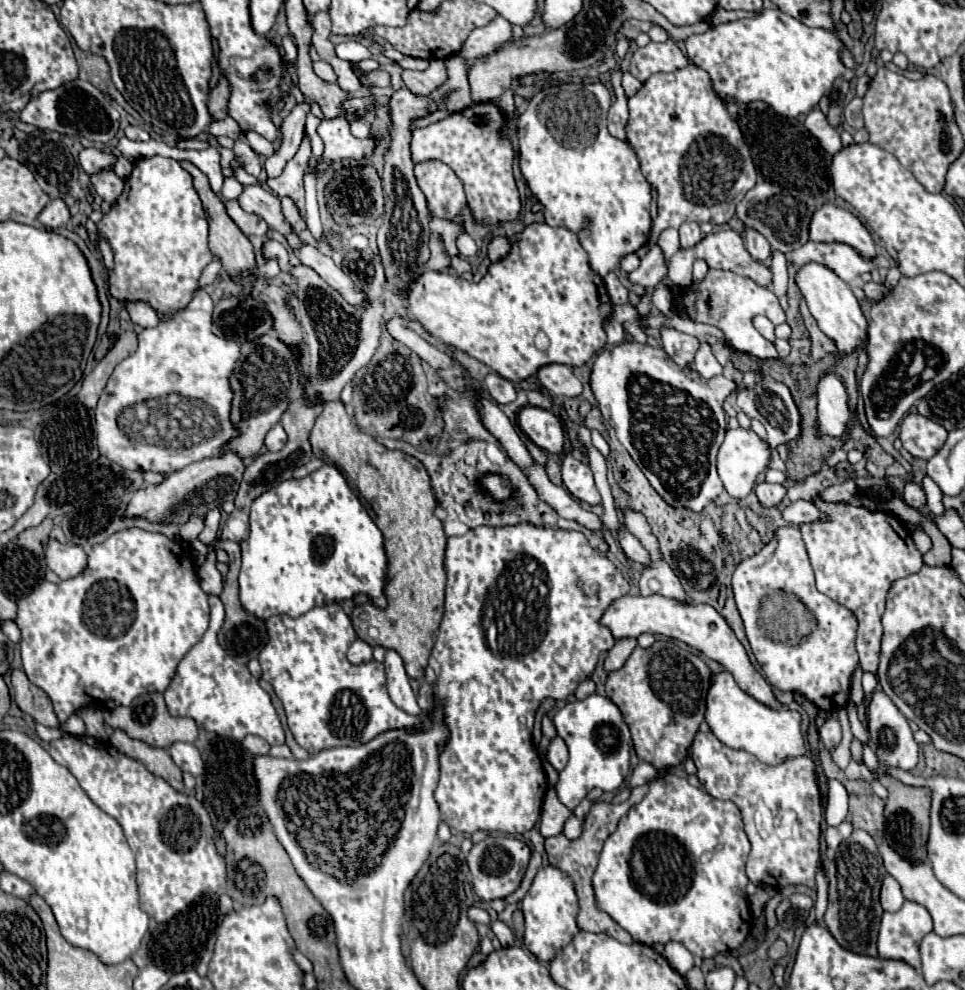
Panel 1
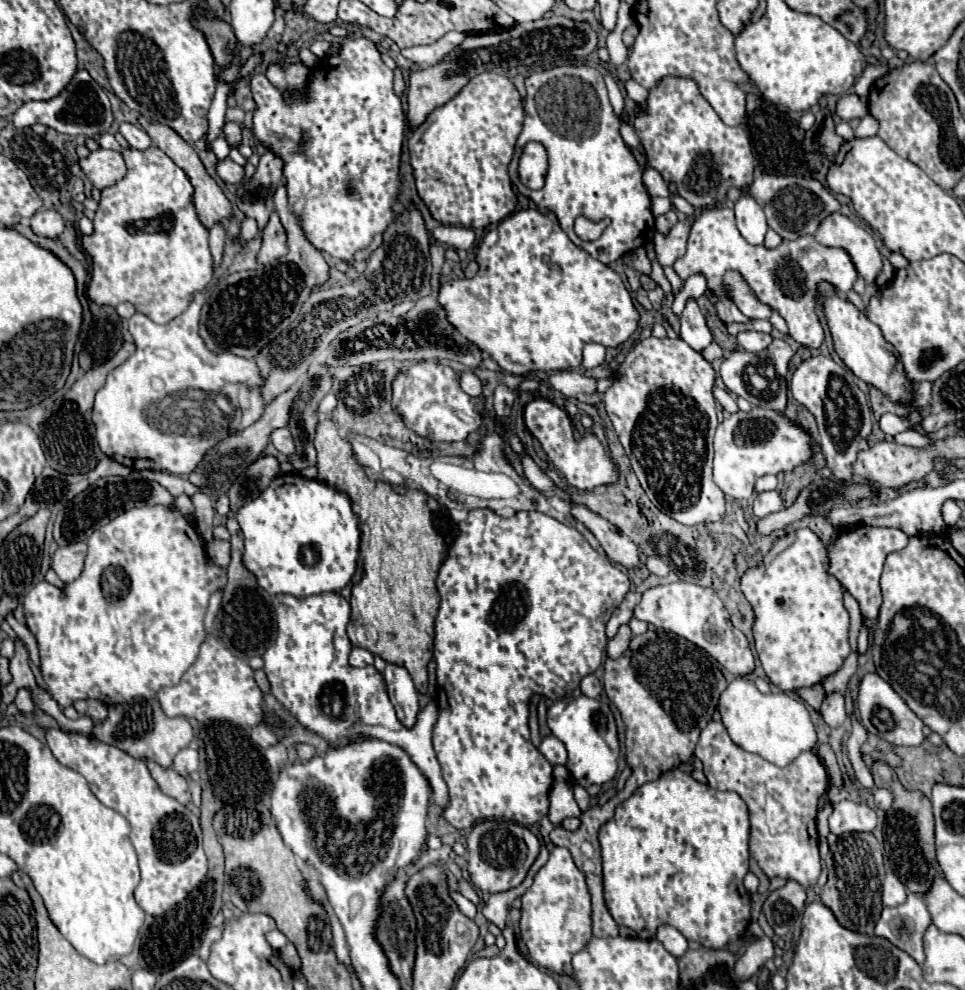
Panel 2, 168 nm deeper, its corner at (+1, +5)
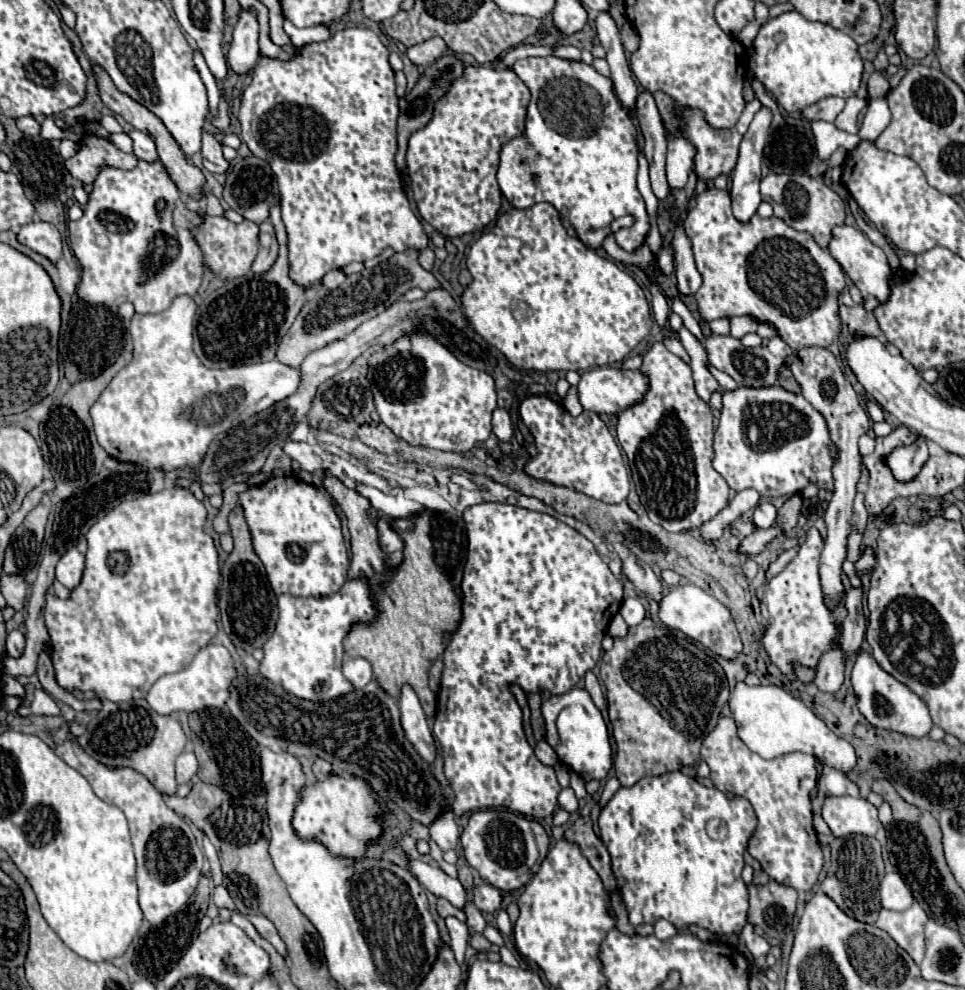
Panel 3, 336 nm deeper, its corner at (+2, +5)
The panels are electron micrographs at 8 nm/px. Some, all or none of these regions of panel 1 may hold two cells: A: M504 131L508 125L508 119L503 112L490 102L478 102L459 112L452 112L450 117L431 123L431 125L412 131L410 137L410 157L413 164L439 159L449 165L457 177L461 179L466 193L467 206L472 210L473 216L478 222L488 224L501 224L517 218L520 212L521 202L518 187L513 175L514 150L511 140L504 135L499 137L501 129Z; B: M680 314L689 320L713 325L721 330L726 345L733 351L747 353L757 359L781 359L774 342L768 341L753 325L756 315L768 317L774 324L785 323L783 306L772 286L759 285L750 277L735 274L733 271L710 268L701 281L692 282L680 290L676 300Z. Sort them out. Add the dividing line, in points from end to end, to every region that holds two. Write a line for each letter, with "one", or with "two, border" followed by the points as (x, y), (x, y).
A: one
B: one

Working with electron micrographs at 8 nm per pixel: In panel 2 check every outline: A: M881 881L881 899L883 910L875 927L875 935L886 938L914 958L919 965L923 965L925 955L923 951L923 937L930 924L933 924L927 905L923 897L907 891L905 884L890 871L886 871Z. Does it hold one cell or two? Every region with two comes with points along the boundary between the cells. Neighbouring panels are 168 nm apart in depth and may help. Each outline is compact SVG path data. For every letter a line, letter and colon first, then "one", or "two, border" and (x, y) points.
A: two, border (907, 891), (906, 898), (902, 903), (883, 907)

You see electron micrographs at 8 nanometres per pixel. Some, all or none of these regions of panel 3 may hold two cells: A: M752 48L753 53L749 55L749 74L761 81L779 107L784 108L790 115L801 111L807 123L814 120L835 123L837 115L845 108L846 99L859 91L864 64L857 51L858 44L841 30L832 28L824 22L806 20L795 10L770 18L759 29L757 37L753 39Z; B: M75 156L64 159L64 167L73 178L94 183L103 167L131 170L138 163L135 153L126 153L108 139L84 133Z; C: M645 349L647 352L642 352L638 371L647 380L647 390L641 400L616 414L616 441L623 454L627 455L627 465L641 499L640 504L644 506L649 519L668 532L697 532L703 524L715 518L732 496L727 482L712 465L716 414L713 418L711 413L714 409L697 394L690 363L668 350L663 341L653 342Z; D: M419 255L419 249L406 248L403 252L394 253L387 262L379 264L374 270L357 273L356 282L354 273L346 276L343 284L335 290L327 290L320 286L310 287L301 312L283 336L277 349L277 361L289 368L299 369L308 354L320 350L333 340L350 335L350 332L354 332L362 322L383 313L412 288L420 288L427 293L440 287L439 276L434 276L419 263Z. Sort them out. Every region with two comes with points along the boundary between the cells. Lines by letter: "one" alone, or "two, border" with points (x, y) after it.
A: two, border (845, 99), (840, 96), (823, 97), (805, 107), (801, 112)
B: one
C: one
D: one

